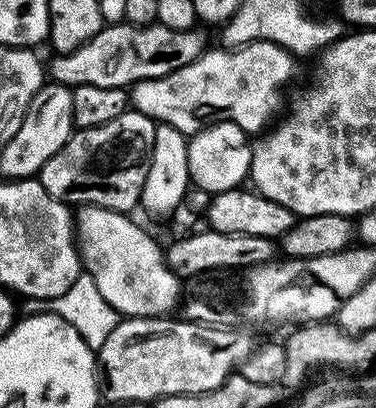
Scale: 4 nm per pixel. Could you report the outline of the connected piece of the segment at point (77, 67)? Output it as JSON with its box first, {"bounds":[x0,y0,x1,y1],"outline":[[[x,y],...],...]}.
{"bounds":[48,23,191,89],"outline":[[[121,23],[122,25],[110,25],[107,24],[104,28],[102,28],[101,31],[98,32],[98,34],[95,35],[94,38],[91,39],[88,43],[84,43],[82,46],[80,46],[77,51],[73,53],[72,56],[70,55],[58,55],[55,56],[53,59],[54,62],[49,62],[48,65],[48,73],[50,76],[50,73],[55,82],[60,85],[64,85],[67,87],[73,87],[76,85],[103,85],[104,87],[116,87],[117,89],[121,89],[123,87],[130,87],[133,86],[134,82],[136,81],[144,81],[147,77],[163,77],[165,73],[169,73],[171,68],[174,66],[177,66],[179,64],[180,58],[178,56],[181,55],[182,52],[186,49],[186,44],[190,41],[191,34],[186,31],[179,31],[176,29],[169,29],[168,27],[164,27],[163,25],[153,23],[151,25],[145,26],[145,28],[141,29],[138,27],[135,27],[132,24],[129,23]]]}

